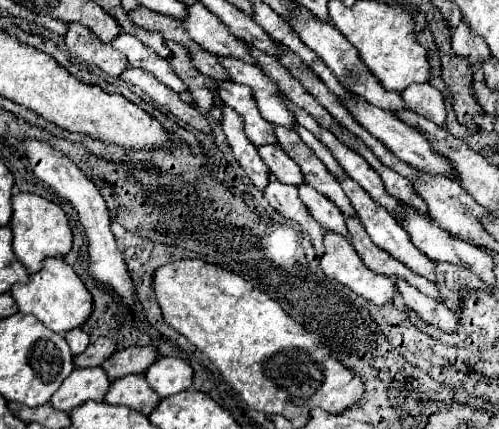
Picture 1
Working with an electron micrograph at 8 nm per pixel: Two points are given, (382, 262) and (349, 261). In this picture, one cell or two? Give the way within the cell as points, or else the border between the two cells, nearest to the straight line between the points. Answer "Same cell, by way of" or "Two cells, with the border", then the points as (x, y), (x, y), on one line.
Two cells, with the border (348, 237), (359, 258), (361, 258), (367, 268), (377, 272), (377, 274), (384, 274), (393, 278)

